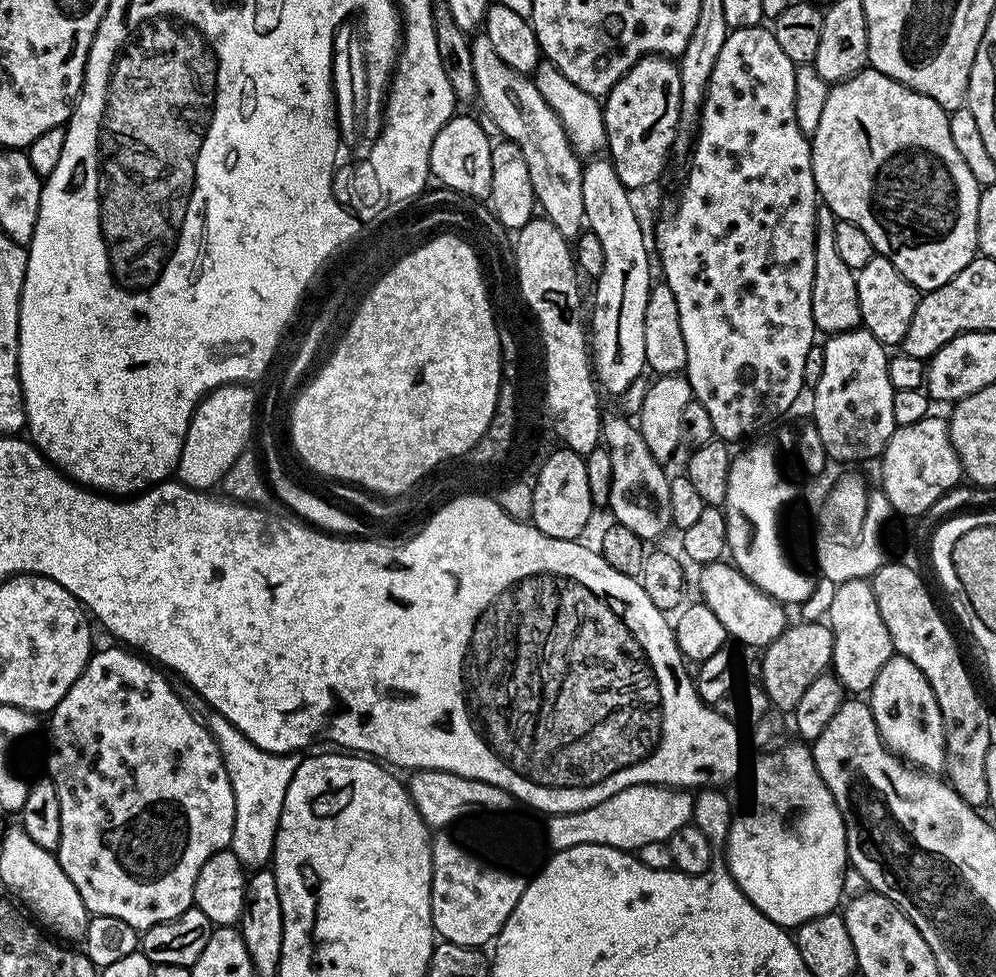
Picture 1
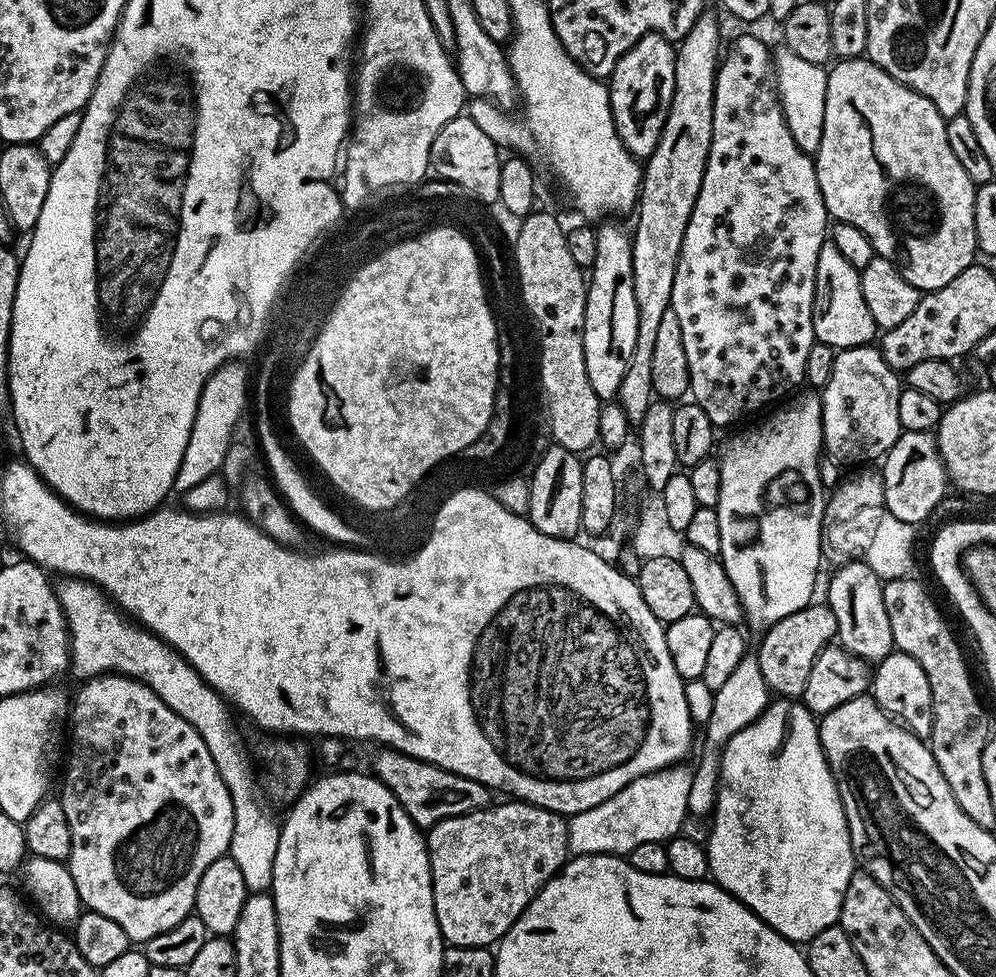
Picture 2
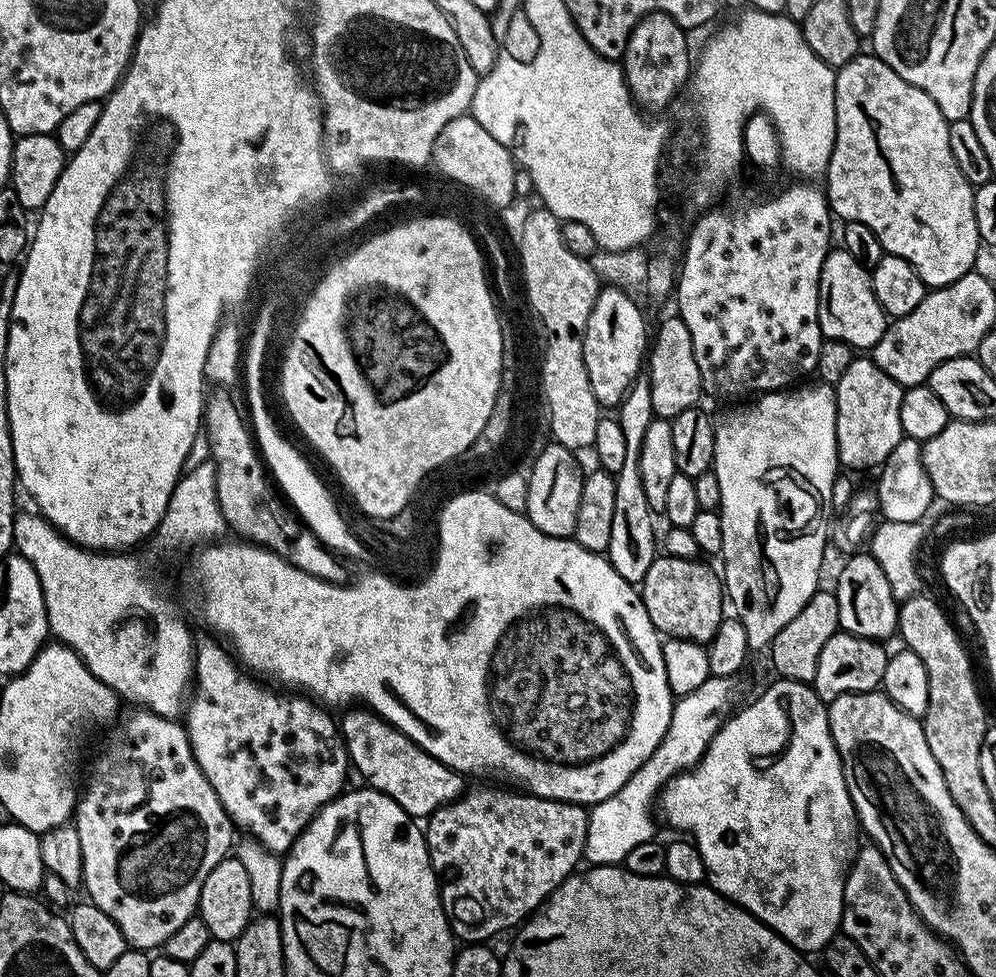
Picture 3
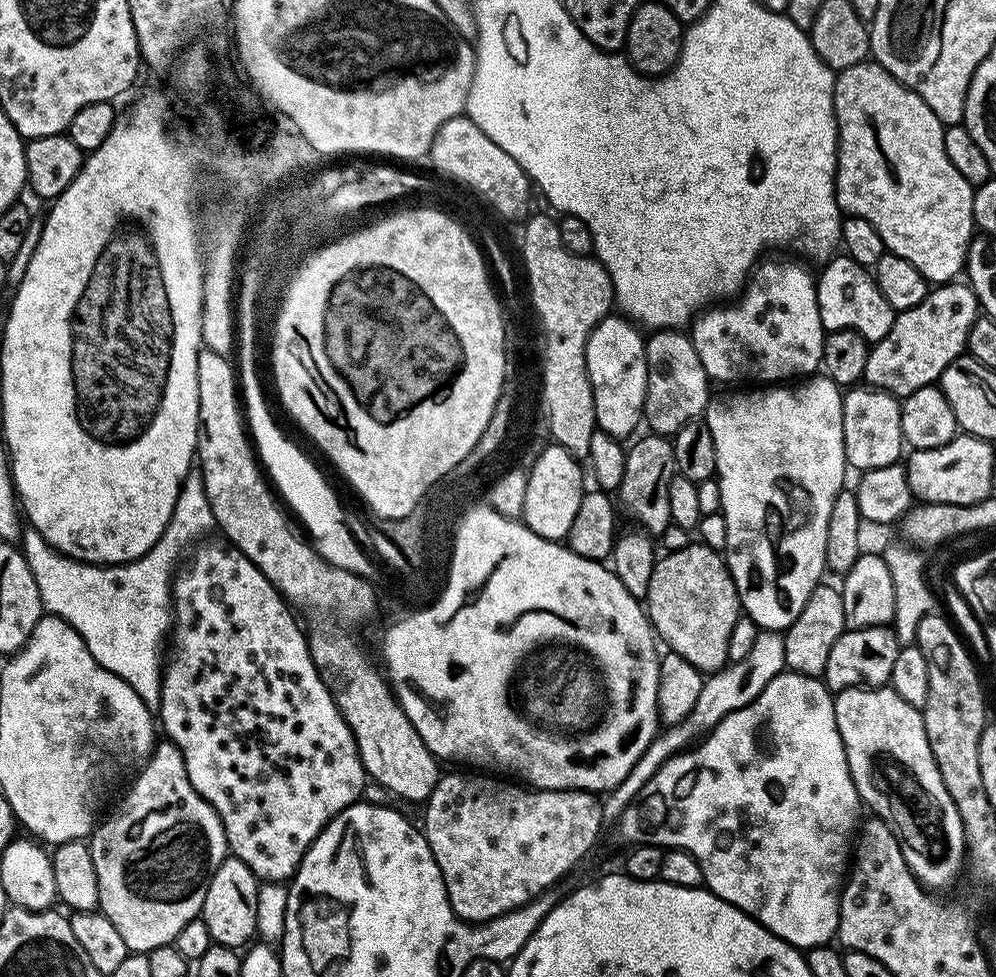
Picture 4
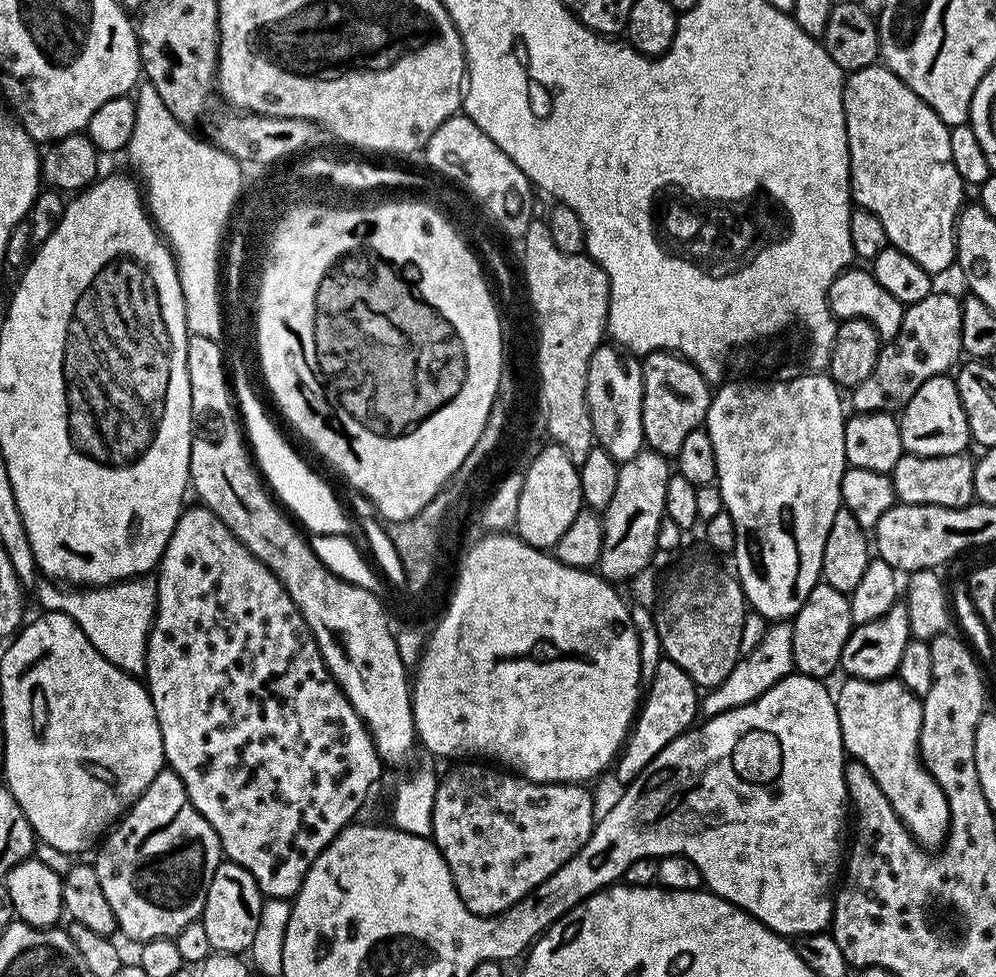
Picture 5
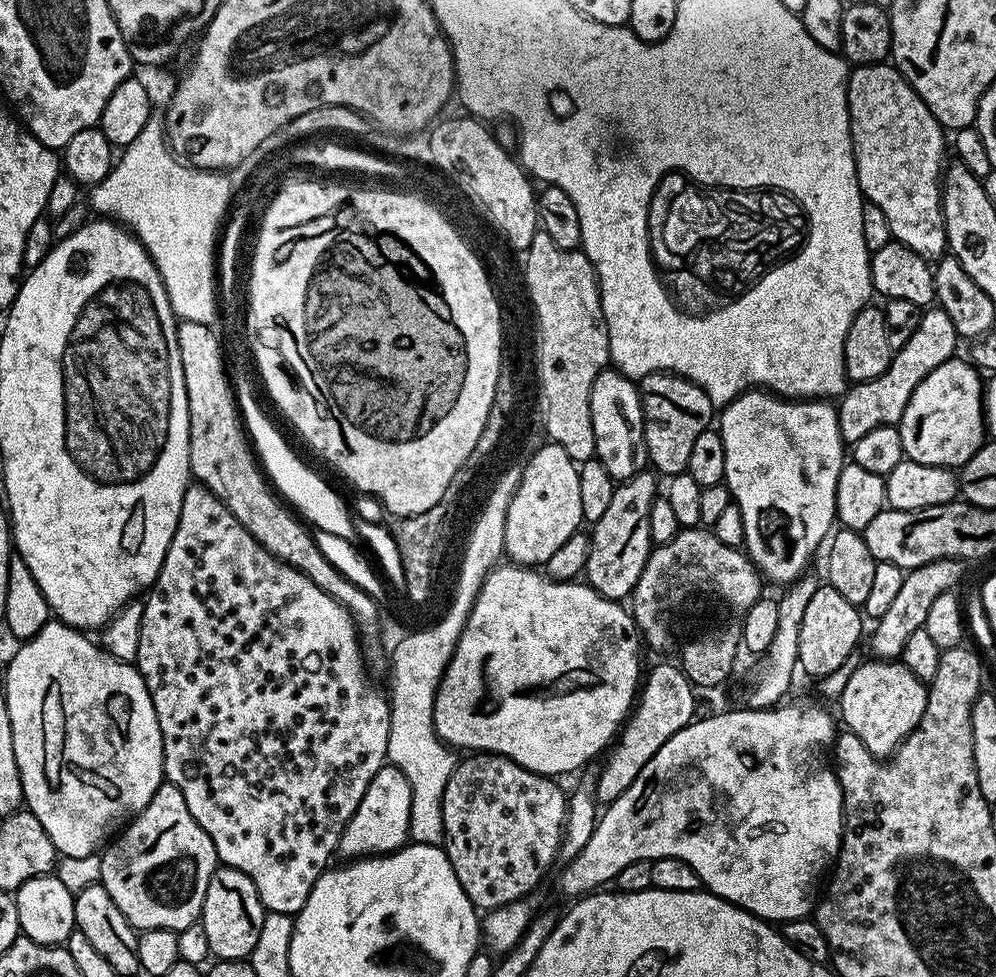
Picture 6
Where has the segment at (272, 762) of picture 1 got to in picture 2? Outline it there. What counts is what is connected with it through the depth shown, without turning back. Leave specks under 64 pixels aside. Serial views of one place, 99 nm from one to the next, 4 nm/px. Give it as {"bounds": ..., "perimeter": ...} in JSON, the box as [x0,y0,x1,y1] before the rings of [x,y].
{"bounds":[55,578,280,893],"perimeter":[[[64,578],[55,585],[56,597],[64,611],[68,623],[70,641],[70,668],[80,678],[94,676],[129,676],[141,680],[174,714],[186,718],[206,742],[210,758],[226,782],[226,790],[232,795],[234,806],[234,834],[230,838],[227,855],[234,858],[238,870],[242,870],[242,882],[246,882],[249,893],[268,892],[274,878],[274,854],[278,854],[280,824],[272,817],[272,812],[260,801],[261,789],[258,787],[258,772],[252,769],[252,760],[244,749],[244,740],[232,721],[233,709],[227,700],[215,692],[162,638],[121,612],[109,600],[104,589],[89,580]]]}

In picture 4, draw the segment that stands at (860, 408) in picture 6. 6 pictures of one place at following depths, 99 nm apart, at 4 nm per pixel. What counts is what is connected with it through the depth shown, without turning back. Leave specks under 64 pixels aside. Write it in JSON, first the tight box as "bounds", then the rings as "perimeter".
{"bounds":[863,282,980,398],"perimeter":[[[949,282],[933,287],[918,306],[896,312],[886,338],[869,347],[863,383],[869,388],[881,388],[897,398],[935,385],[946,366],[965,355],[968,335],[980,311],[980,301],[971,284]]]}

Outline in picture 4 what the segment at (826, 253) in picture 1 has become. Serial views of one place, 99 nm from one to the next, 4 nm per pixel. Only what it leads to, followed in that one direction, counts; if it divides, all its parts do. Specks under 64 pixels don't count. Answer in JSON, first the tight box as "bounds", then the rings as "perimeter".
{"bounds":[816,254,894,342],"perimeter":[[[847,254],[833,255],[821,268],[824,269],[818,272],[816,297],[825,333],[854,330],[869,342],[886,338],[894,319],[894,310],[890,302],[882,298],[882,290],[876,285],[873,273],[854,262]]]}

